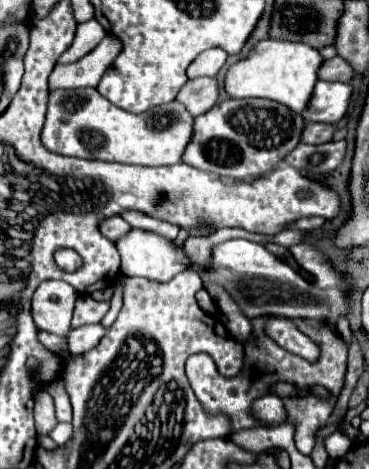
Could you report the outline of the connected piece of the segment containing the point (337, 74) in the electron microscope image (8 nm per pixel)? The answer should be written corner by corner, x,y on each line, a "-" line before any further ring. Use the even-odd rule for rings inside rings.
333,57
329,61
325,61
319,69
319,79
325,79
325,81
351,81
353,79
353,67
345,61
345,59
339,59
339,57

